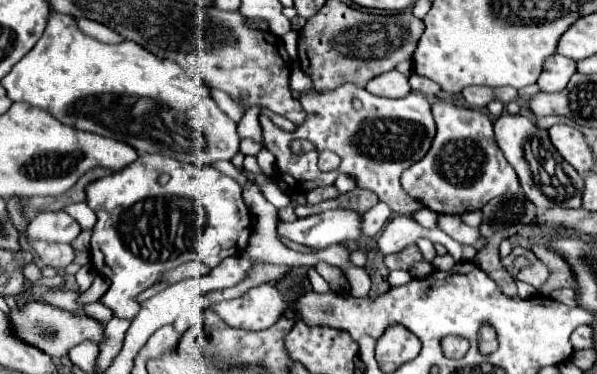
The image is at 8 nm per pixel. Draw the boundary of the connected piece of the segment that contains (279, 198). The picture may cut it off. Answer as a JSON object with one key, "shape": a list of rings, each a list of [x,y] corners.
{"shape":[[[270,180],[270,182],[264,182],[264,184],[258,184],[258,188],[260,188],[260,192],[264,194],[264,198],[266,198],[270,204],[274,204],[278,210],[282,210],[282,208],[286,208],[286,206],[290,204],[288,194],[284,194],[272,180]]]}

